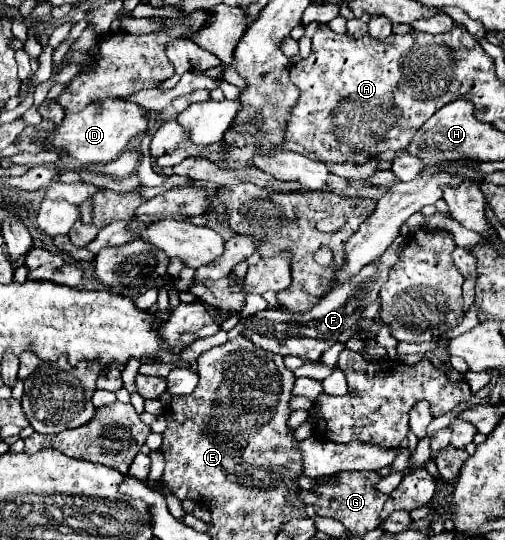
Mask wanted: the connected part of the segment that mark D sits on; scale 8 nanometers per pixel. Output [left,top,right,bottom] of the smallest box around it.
[16,99,148,165]

